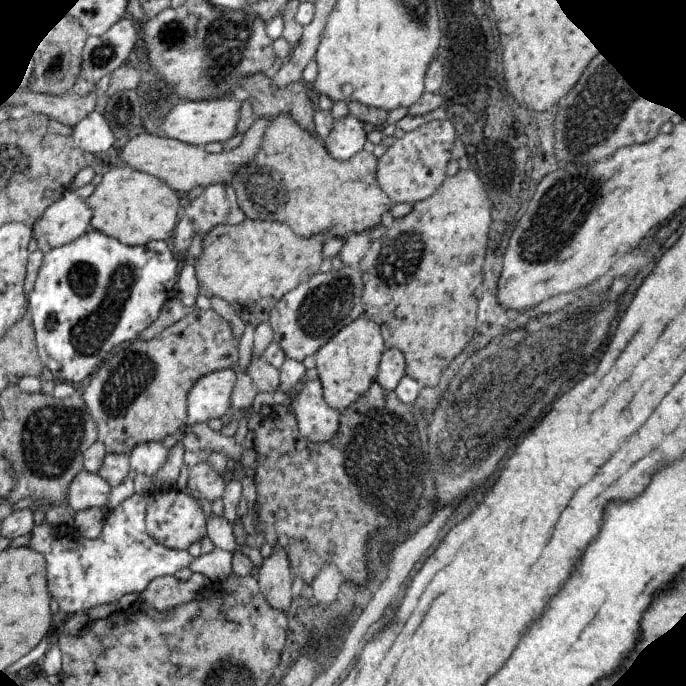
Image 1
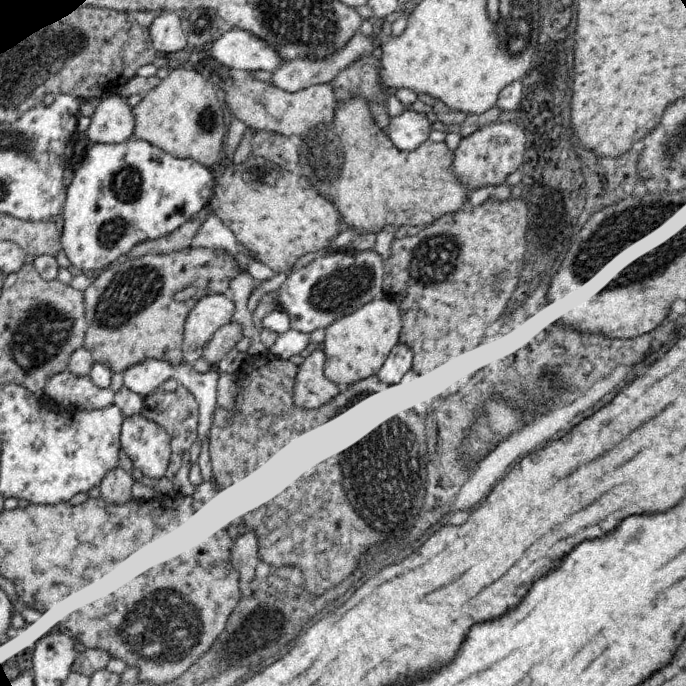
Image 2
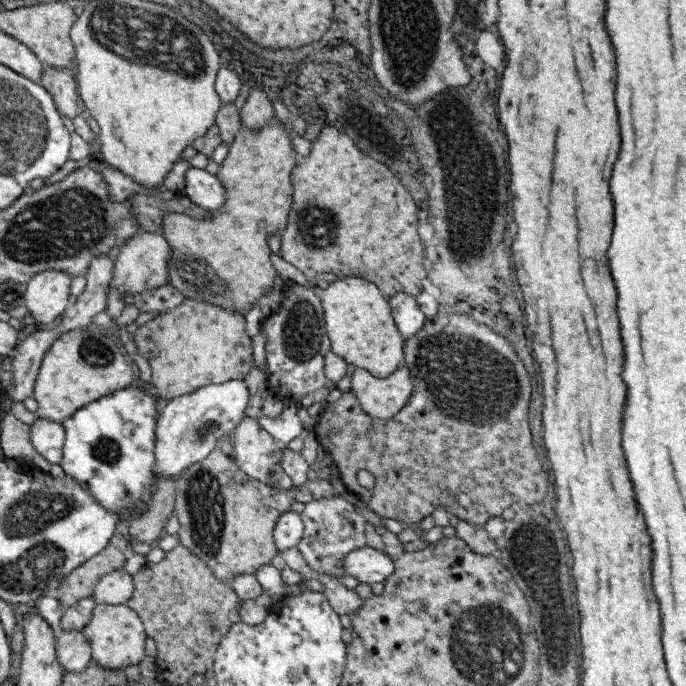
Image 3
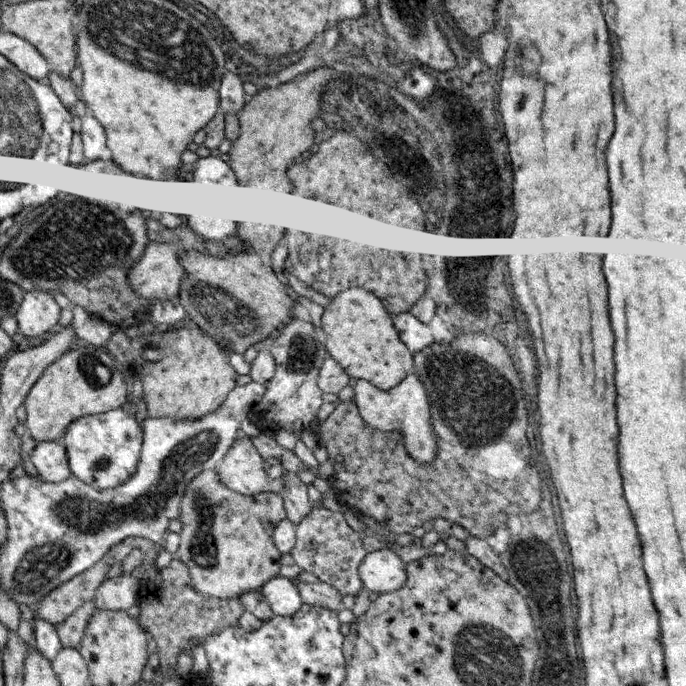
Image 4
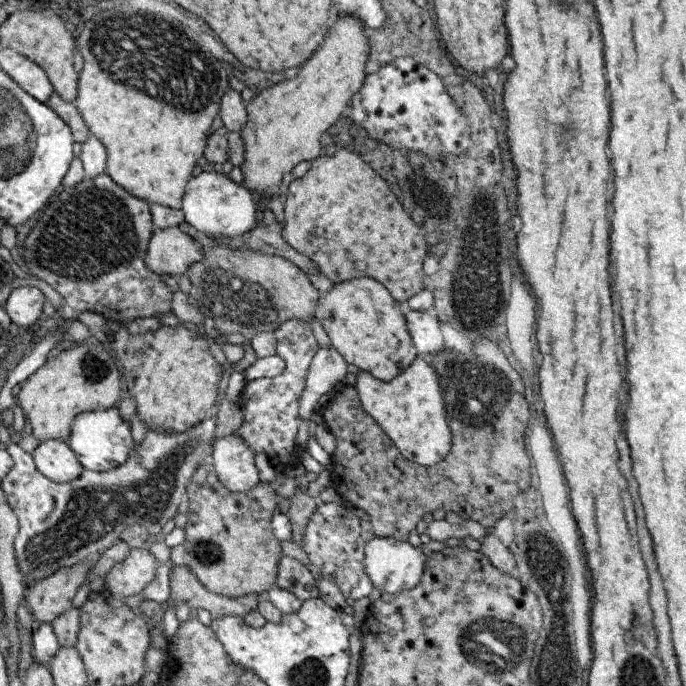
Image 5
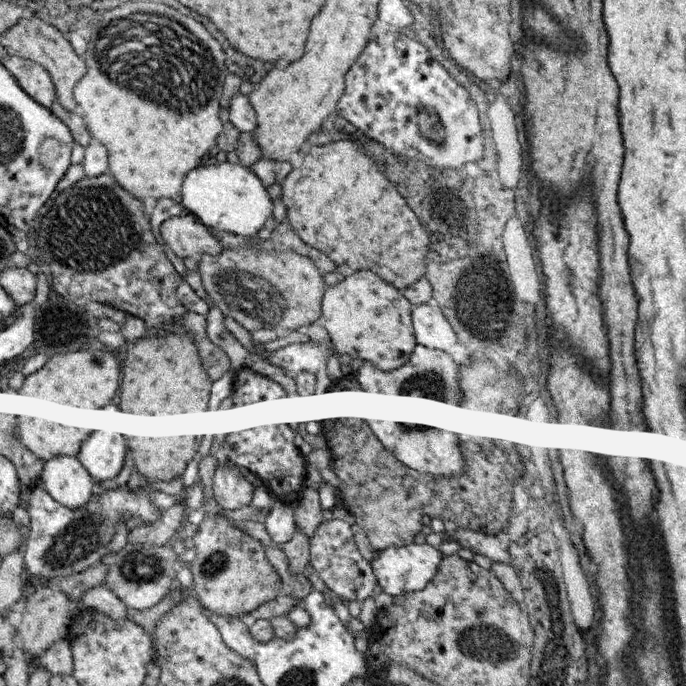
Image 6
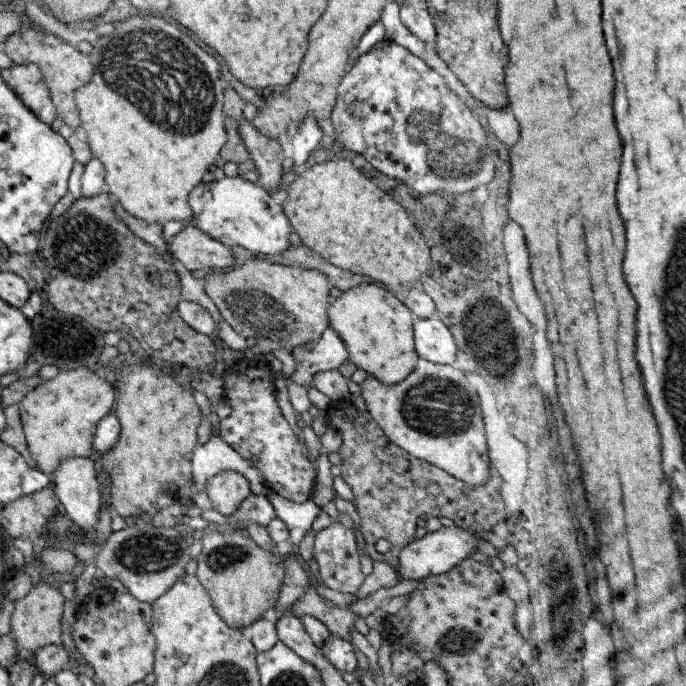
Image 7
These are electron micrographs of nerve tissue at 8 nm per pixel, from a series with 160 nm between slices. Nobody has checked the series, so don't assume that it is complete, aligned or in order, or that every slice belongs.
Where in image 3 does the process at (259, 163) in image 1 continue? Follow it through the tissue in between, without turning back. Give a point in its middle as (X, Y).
(227, 261)

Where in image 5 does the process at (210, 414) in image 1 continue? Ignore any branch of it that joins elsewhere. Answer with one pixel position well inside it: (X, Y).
(237, 464)

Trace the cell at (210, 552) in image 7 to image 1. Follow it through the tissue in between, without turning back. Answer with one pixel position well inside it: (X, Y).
(141, 395)

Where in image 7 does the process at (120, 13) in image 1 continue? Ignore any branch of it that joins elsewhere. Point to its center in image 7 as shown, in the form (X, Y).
(3, 337)

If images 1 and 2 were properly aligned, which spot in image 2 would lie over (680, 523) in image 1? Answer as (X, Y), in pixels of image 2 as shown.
(647, 599)

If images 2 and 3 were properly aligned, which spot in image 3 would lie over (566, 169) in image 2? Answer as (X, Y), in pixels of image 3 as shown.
(311, 62)

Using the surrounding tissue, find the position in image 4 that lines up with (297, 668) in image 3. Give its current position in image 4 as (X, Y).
(296, 674)

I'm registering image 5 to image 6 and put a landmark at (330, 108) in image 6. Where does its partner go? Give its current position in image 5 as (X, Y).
(329, 123)

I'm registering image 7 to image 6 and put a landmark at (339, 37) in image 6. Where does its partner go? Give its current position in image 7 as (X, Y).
(338, 53)

